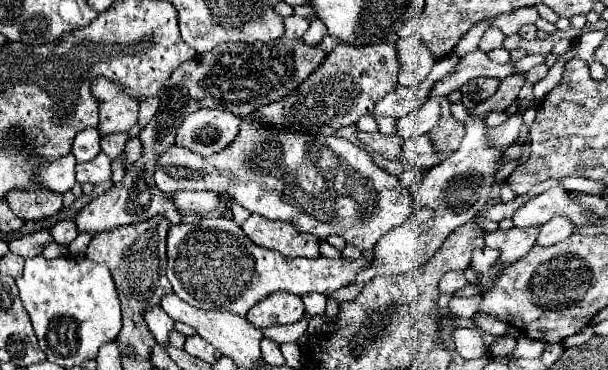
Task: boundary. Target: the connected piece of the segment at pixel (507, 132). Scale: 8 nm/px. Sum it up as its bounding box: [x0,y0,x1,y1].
[486,112,522,150]

